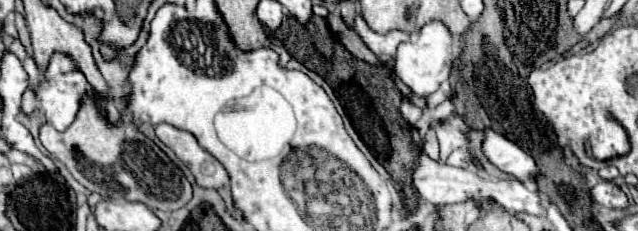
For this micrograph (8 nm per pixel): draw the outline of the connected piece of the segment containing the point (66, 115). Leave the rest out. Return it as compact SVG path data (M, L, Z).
M55 53L53 59L51 59L51 63L49 63L49 67L47 67L47 71L43 73L43 79L41 79L41 83L39 83L39 87L37 87L37 93L31 93L31 91L25 91L25 93L23 93L21 109L23 109L25 113L31 113L33 109L43 107L47 121L49 121L51 125L55 125L57 131L65 131L65 129L73 123L73 119L75 119L75 115L77 115L81 97L83 97L85 93L89 93L89 91L91 91L91 87L89 87L87 79L83 77L83 73L79 73L79 71L75 69L73 59L67 57L67 55L63 55L63 53Z

